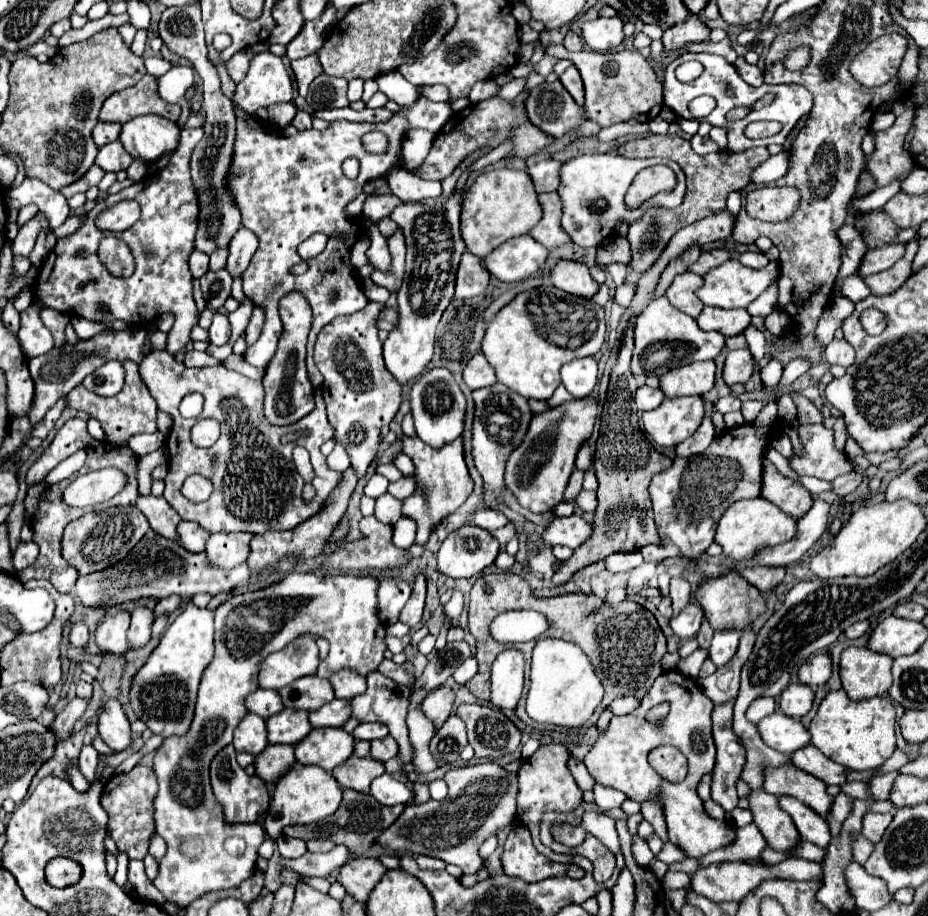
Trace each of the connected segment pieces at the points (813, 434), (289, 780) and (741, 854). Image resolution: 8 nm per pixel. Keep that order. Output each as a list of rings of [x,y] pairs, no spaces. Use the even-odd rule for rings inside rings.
[[[801,425],[799,439],[803,441],[805,455],[793,455],[791,459],[791,467],[799,475],[833,481],[835,477],[853,471],[853,465],[847,455],[835,447],[833,429],[827,429],[823,425]]]
[[[295,763],[279,781],[275,783],[275,791],[271,797],[271,815],[265,819],[265,831],[269,837],[277,839],[283,835],[283,827],[287,825],[307,825],[319,819],[325,819],[337,811],[341,803],[341,787],[331,773],[319,769],[315,765],[299,765]]]
[[[755,823],[737,828],[733,843],[719,851],[711,851],[703,857],[703,867],[717,861],[735,861],[735,859],[759,859],[765,849],[765,839]]]

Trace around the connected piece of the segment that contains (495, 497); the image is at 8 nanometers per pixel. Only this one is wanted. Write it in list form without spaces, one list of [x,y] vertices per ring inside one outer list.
[[[493,383],[489,387],[483,387],[479,391],[473,391],[475,401],[475,417],[473,417],[473,463],[483,479],[483,497],[479,503],[479,509],[499,509],[505,505],[503,495],[507,491],[505,485],[505,463],[507,457],[521,445],[521,441],[527,435],[529,423],[531,423],[531,409],[527,405],[527,399],[509,389],[503,383]]]

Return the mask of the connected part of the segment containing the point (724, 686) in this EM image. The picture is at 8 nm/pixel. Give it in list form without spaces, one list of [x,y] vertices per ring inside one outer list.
[[[751,627],[743,629],[741,645],[739,645],[735,657],[731,659],[731,665],[725,665],[723,669],[715,671],[713,675],[709,675],[705,679],[697,679],[697,685],[703,691],[703,695],[709,697],[715,705],[727,703],[727,701],[737,697],[737,693],[739,693],[739,673],[741,673],[741,667],[747,663],[747,657],[751,655],[753,643],[755,643],[753,629]]]

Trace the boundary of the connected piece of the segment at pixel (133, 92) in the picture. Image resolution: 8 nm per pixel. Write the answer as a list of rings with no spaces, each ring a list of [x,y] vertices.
[[[145,75],[131,89],[123,89],[115,93],[115,97],[109,97],[103,103],[99,119],[125,123],[137,115],[153,113],[153,115],[161,115],[171,121],[177,121],[181,115],[181,107],[163,101],[157,93],[157,87],[159,87],[159,79],[153,75]]]

